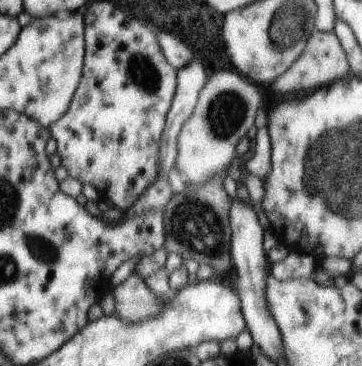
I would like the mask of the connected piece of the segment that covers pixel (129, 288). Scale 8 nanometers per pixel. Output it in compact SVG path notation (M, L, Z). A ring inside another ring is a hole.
M135 271L113 289L112 295L116 301L115 314L129 322L157 315L166 300L165 296L156 296Z

